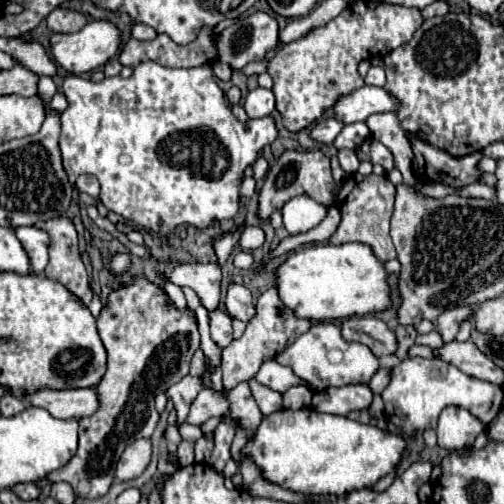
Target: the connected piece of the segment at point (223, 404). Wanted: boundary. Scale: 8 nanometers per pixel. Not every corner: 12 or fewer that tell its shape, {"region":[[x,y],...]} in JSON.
{"region":[[202,389],[186,423],[202,425],[228,413],[224,393]]}

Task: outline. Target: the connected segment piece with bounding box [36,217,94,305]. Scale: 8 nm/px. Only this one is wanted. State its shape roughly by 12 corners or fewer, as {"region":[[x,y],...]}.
{"region":[[72,221],[36,227],[50,235],[46,277],[60,281],[84,305],[94,293]]}

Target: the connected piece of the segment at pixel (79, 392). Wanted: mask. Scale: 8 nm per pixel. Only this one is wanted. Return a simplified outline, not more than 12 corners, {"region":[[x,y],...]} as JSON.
{"region":[[38,389],[22,399],[56,419],[98,409],[94,389]]}

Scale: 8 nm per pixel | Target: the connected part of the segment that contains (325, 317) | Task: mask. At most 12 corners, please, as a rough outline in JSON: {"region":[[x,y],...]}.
{"region":[[364,243],[312,245],[278,267],[296,317],[334,321],[392,307]]}

